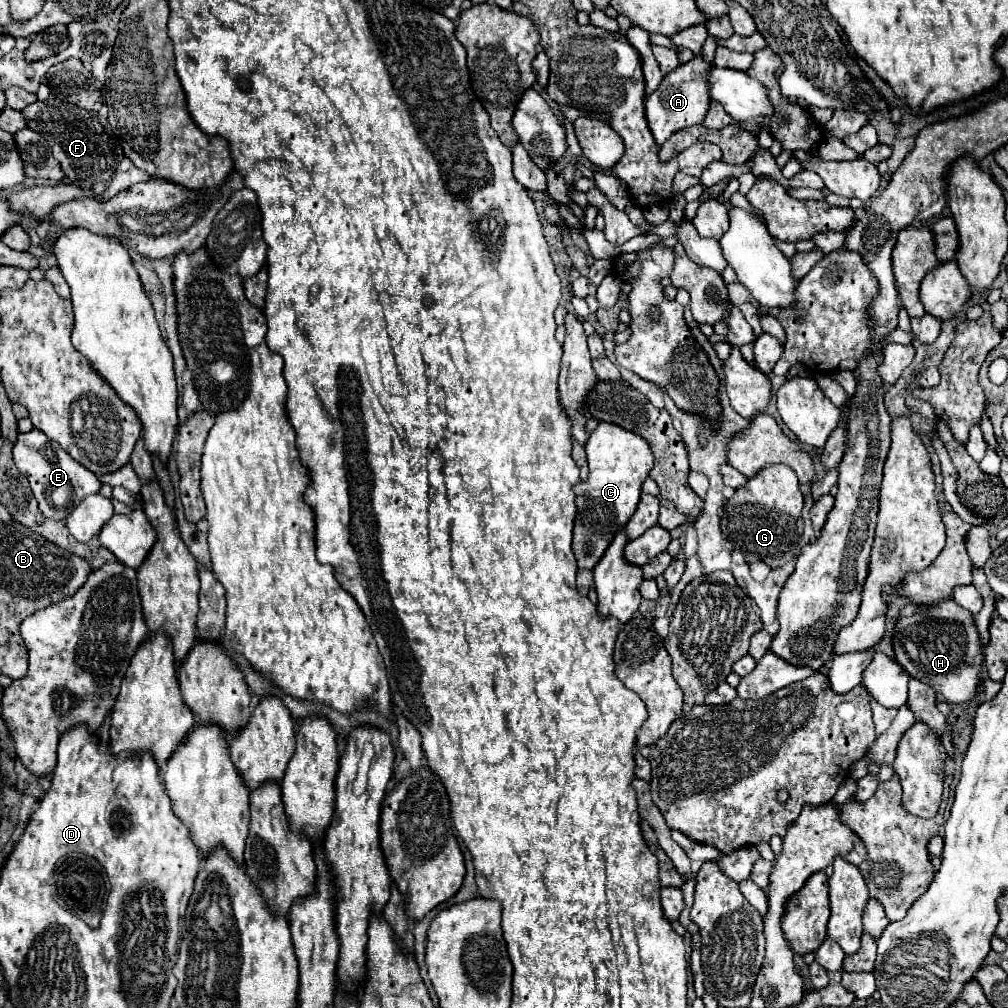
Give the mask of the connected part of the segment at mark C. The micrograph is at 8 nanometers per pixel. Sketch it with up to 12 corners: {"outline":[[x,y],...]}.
{"outline":[[599,422],[573,486],[573,554],[593,570],[653,468],[649,444]]}

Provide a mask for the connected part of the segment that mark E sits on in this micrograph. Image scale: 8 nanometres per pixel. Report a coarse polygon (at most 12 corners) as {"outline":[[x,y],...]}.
{"outline":[[43,432],[19,434],[13,458],[53,520],[97,494],[99,478]]}

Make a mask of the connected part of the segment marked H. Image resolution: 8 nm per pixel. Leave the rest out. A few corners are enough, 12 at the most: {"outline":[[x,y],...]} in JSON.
{"outline":[[953,600],[905,604],[893,654],[945,702],[969,702],[983,650]]}

